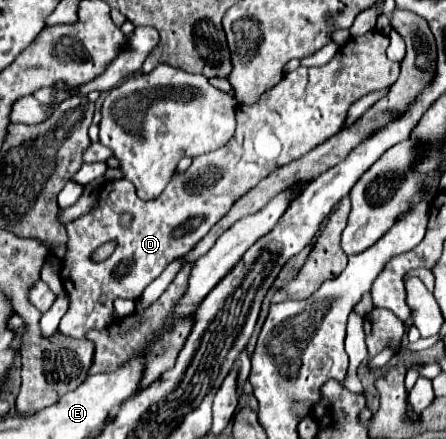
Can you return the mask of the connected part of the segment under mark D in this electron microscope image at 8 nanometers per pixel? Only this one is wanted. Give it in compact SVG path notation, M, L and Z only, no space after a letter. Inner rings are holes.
M369 31L349 39L327 65L289 71L255 105L239 105L235 109L237 131L231 141L217 151L195 157L187 171L175 171L175 177L171 177L157 199L142 201L127 179L107 181L99 193L97 207L81 221L67 225L69 251L62 260L60 276L71 305L61 319L59 331L69 337L85 337L89 329L105 329L113 321L111 311L115 299L141 297L143 289L171 261L191 251L239 197L275 169L303 157L339 133L351 103L397 81L399 63L387 59L387 45L389 39L385 35ZM121 213L133 215L129 227L121 227ZM107 241L117 243L113 255L101 263L93 263L91 253Z

